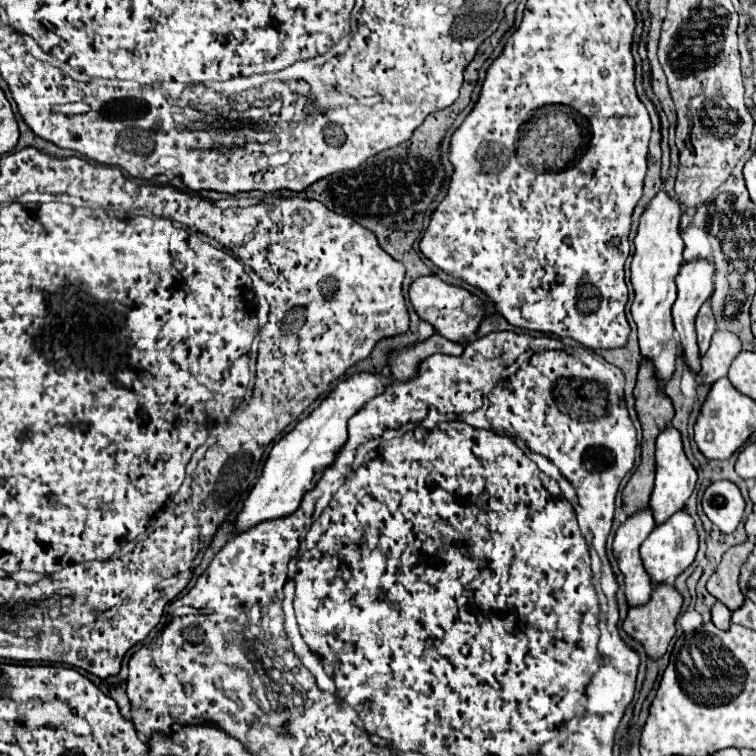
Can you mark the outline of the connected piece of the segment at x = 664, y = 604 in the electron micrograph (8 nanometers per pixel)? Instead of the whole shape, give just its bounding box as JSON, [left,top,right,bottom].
[622,584,682,660]

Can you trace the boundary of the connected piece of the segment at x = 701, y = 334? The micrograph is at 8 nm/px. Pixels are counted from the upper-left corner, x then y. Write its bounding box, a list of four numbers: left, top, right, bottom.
[696,300,716,356]

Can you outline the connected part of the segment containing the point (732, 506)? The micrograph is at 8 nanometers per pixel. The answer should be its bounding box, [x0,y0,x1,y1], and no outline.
[702,480,744,534]

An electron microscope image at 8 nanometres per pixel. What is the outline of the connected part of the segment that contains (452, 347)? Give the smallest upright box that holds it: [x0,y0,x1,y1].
[388,334,464,382]

